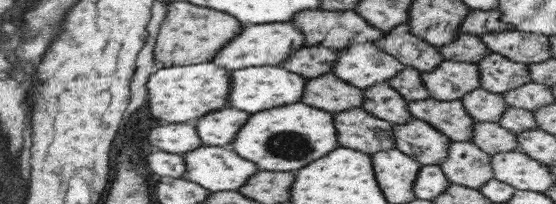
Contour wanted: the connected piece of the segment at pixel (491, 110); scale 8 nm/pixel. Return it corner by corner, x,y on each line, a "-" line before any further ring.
479,87
471,92
466,92
465,96
459,98
462,107
474,121
489,121
497,123
502,112
508,107
504,98
500,94
487,92

